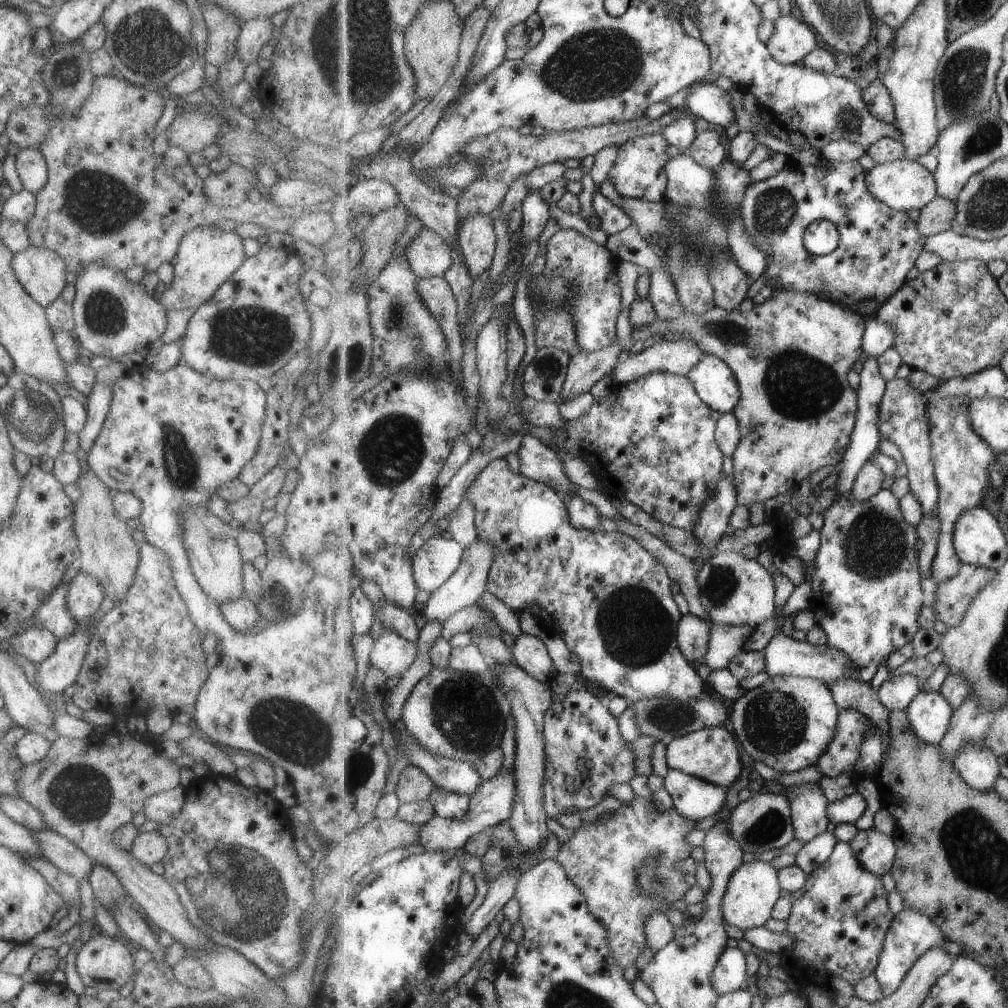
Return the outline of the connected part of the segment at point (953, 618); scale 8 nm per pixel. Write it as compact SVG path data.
M962 564L957 576L937 584L933 606L935 620L951 628L963 624L967 608L975 596L979 596L979 592L983 592L983 588L995 580L995 574L997 569Z

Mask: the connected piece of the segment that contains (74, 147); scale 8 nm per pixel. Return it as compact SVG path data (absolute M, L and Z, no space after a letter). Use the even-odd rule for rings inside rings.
M94 76L92 87L89 96L83 101L83 104L75 110L71 110L59 116L50 117L51 127L43 142L39 144L39 152L43 156L46 164L46 181L43 188L40 188L35 194L35 208L33 214L27 220L26 232L31 246L47 248L61 256L67 272L74 272L76 275L83 272L83 268L87 264L101 264L111 266L113 268L124 269L133 266L143 266L145 273L156 272L157 267L163 262L173 262L175 252L183 235L193 230L193 228L203 228L217 223L218 220L232 219L235 223L251 223L266 228L267 232L271 232L271 201L266 198L261 198L260 201L251 203L248 200L243 201L236 207L219 208L211 204L205 194L203 194L202 180L195 175L193 167L189 164L179 166L179 168L170 168L165 166L162 156L155 156L151 149L153 144L153 134L155 134L155 122L159 120L163 111L164 93L152 88L142 87L129 83L121 76Z

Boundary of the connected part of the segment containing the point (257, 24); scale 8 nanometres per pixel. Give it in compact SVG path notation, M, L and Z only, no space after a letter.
M265 16L240 24L234 55L246 65L257 62L259 49L271 38L271 27L271 19Z

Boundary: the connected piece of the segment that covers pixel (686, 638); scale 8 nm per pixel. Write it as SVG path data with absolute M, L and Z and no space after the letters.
M690 614L683 616L678 628L680 649L692 664L703 663L707 654L711 626L707 620Z

